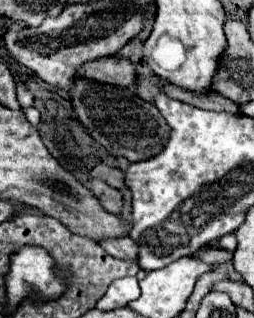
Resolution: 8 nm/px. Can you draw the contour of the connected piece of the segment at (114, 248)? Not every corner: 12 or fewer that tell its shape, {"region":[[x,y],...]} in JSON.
{"region":[[130,237],[106,239],[108,255],[124,261],[138,259],[138,245]]}

